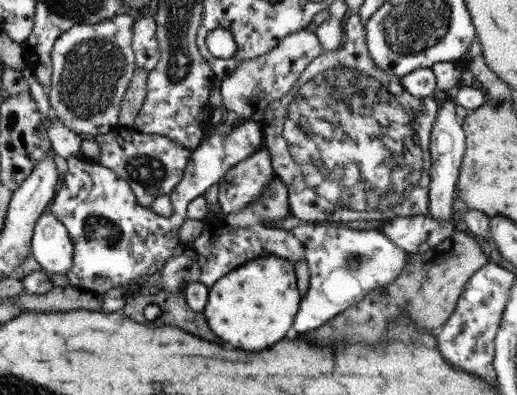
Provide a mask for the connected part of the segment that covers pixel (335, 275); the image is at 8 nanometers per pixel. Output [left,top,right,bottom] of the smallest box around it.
[289,222,408,337]

